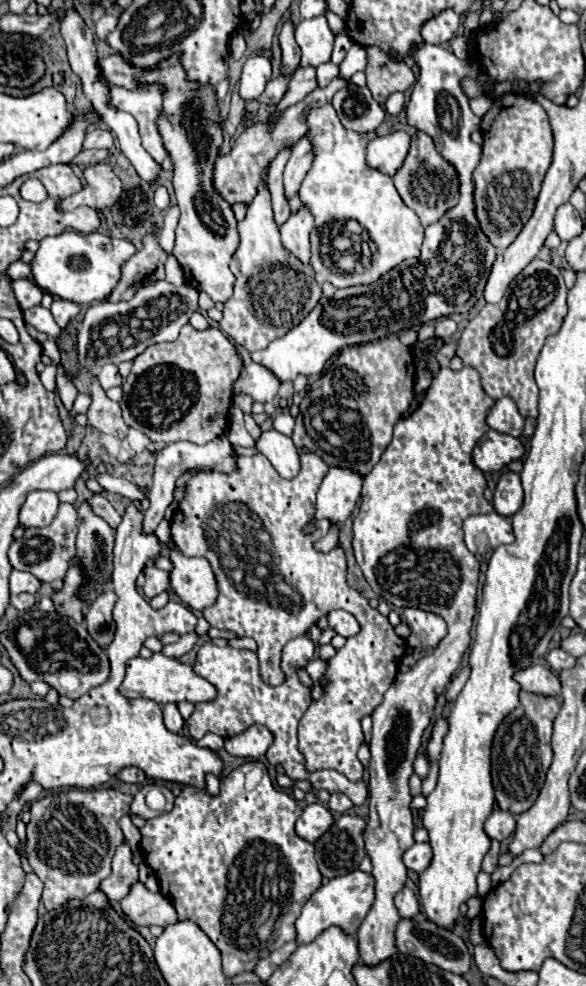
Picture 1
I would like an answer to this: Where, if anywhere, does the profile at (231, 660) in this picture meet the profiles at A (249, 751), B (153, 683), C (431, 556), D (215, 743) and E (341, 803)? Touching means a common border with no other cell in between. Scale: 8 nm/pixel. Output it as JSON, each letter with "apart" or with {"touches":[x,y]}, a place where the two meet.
{"A":{"touches":[251,726]},"B":{"touches":[208,682]},"C":{"touches":[367,789]},"D":{"touches":[211,732]},"E":{"touches":[344,794]}}

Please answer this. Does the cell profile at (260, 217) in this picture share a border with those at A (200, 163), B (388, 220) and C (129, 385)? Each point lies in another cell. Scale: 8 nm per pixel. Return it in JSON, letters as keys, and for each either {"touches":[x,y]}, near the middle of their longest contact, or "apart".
{"A":{"touches":[230,261]},"B":{"touches":[314,275]},"C":{"touches":[225,334]}}

